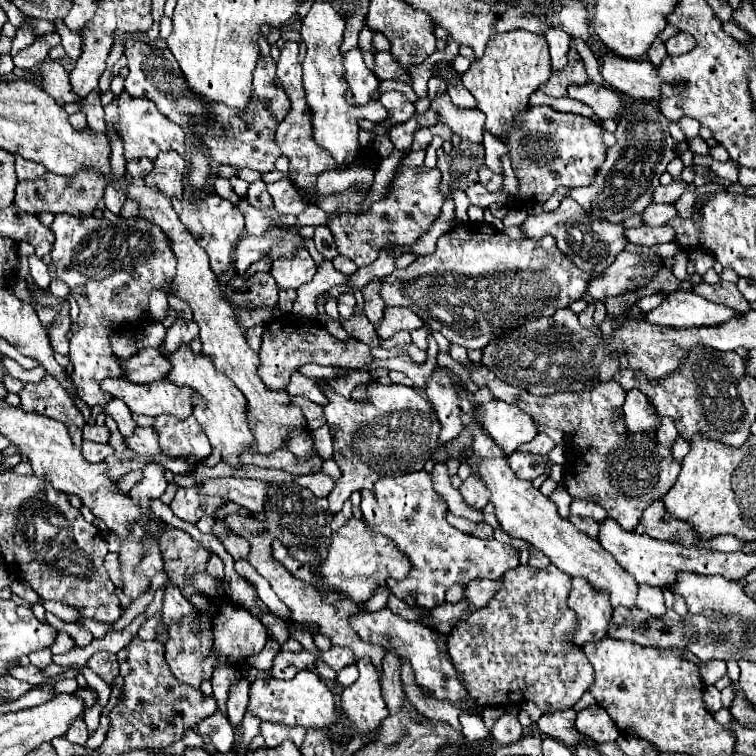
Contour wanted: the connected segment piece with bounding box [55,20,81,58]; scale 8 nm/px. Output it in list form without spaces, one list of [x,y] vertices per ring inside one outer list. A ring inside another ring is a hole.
[[[55,20],[55,32],[61,36],[61,46],[65,48],[67,56],[77,58],[81,52],[81,36],[71,32],[63,20]]]

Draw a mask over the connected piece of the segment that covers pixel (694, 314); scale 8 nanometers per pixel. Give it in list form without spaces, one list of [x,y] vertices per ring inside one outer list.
[[[673,292],[647,314],[647,322],[671,328],[709,328],[737,316],[739,314],[733,308],[709,302],[695,292]]]

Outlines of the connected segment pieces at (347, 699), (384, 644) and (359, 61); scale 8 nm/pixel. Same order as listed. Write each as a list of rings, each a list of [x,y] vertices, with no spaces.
[[[357,660],[357,668],[357,682],[347,686],[341,694],[341,712],[357,730],[357,734],[365,736],[377,730],[381,720],[387,716],[387,706],[381,698],[375,666],[369,660]]]
[[[359,606],[359,614],[351,618],[351,626],[357,630],[357,634],[363,640],[371,640],[371,642],[379,644],[385,651],[392,647],[395,648],[395,652],[411,664],[415,682],[419,686],[433,690],[435,698],[449,700],[451,704],[455,704],[459,710],[463,710],[467,714],[481,712],[481,706],[477,704],[477,700],[473,700],[467,694],[467,690],[463,688],[463,684],[459,682],[459,678],[455,674],[455,668],[447,654],[447,642],[443,638],[439,638],[431,628],[423,626],[421,622],[409,622],[399,614],[393,614],[389,608],[383,608],[379,612],[367,612],[363,606]]]
[[[359,48],[355,52],[347,52],[347,56],[343,56],[343,64],[345,64],[345,76],[347,76],[347,82],[351,86],[355,102],[359,106],[365,106],[371,100],[371,94],[377,90],[379,80],[365,66]]]

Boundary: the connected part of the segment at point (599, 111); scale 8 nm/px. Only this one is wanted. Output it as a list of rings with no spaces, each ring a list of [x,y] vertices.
[[[583,84],[583,86],[571,86],[569,88],[569,98],[575,98],[587,106],[593,108],[593,112],[601,120],[615,120],[621,114],[623,108],[623,98],[617,90],[603,86],[603,84]]]

